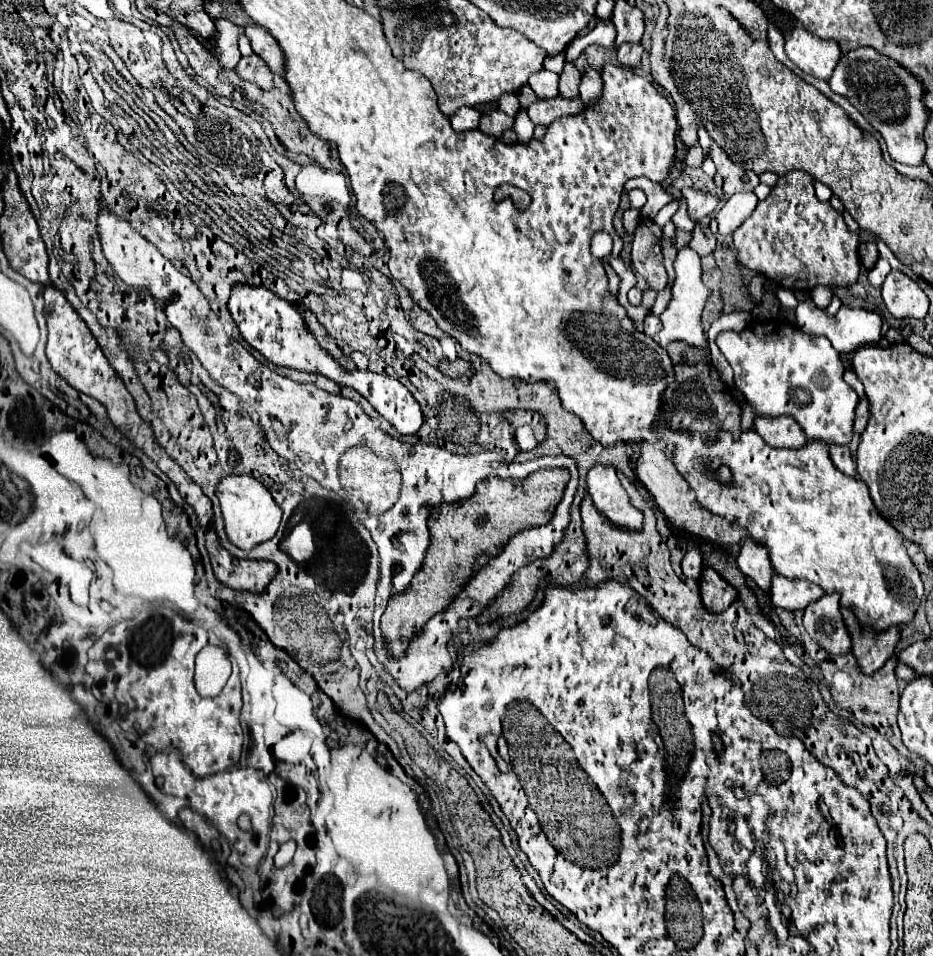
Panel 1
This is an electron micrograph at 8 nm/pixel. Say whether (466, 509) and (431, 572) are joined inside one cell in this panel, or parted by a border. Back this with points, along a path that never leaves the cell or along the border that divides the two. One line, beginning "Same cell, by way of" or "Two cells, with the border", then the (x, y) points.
Same cell, by way of (449, 526), (446, 538)

